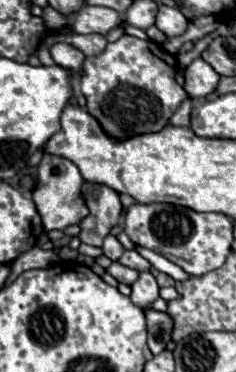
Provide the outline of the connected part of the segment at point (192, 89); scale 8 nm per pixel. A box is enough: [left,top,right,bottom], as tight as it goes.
[185,60,219,98]

